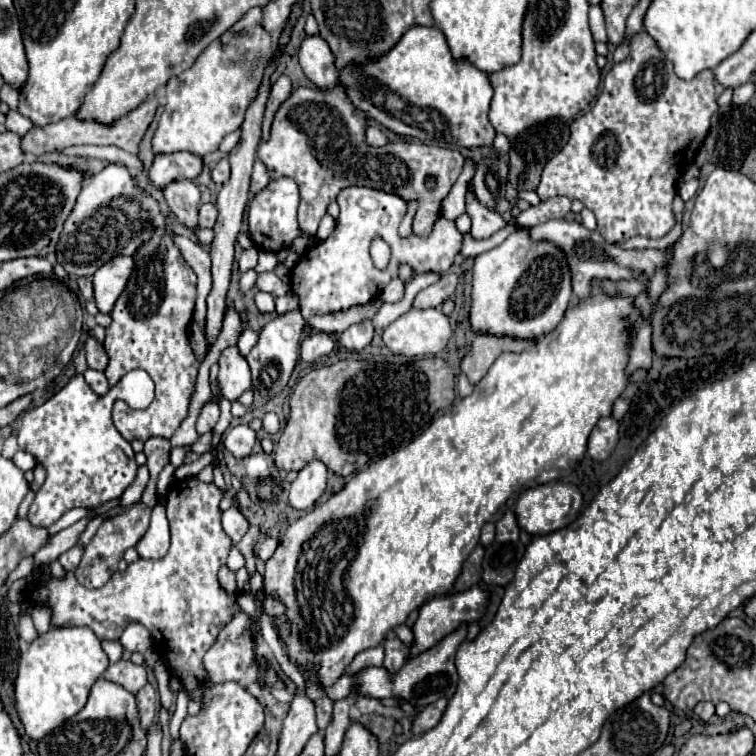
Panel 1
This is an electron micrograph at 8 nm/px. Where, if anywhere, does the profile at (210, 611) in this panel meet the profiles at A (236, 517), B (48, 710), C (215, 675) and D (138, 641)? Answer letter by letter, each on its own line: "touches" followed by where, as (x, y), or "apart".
A: touches (224, 530)
B: touches (80, 626)
C: touches (219, 633)
D: touches (142, 625)

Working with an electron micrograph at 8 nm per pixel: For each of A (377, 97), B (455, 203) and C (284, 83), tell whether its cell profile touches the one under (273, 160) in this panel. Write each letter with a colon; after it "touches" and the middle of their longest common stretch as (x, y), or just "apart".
A: touches (347, 98)
B: touches (451, 187)
C: touches (274, 116)

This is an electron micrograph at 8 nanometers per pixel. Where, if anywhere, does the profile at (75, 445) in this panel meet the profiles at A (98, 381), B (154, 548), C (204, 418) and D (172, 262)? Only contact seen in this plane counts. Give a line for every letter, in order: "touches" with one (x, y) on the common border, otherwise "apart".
A: touches (92, 389)
B: apart
C: apart
D: touches (115, 427)

